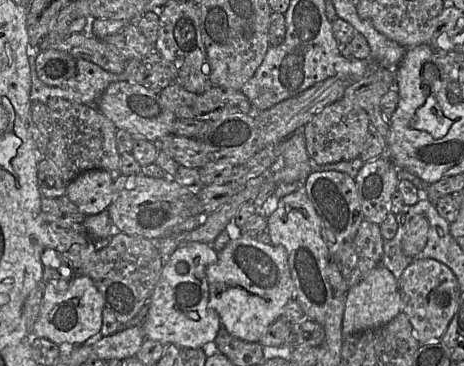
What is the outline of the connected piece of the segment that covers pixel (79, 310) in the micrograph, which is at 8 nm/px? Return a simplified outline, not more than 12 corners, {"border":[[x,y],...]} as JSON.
{"border":[[89,277],[45,287],[33,336],[82,345],[104,299]]}

